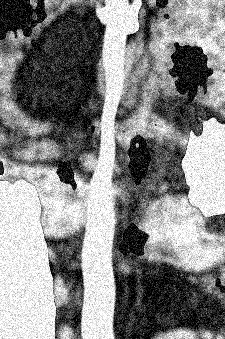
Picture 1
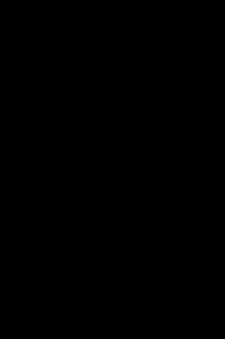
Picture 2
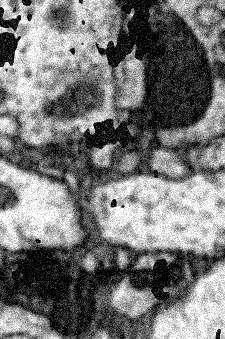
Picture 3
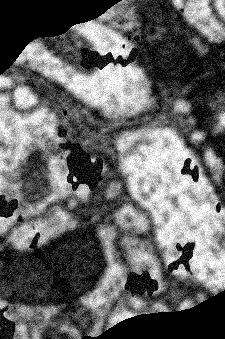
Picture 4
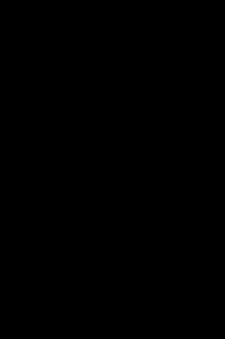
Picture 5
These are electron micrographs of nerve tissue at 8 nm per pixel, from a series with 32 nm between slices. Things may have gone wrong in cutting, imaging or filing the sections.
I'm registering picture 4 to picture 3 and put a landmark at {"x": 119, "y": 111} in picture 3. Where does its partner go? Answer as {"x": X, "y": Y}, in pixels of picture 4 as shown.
{"x": 64, "y": 203}

